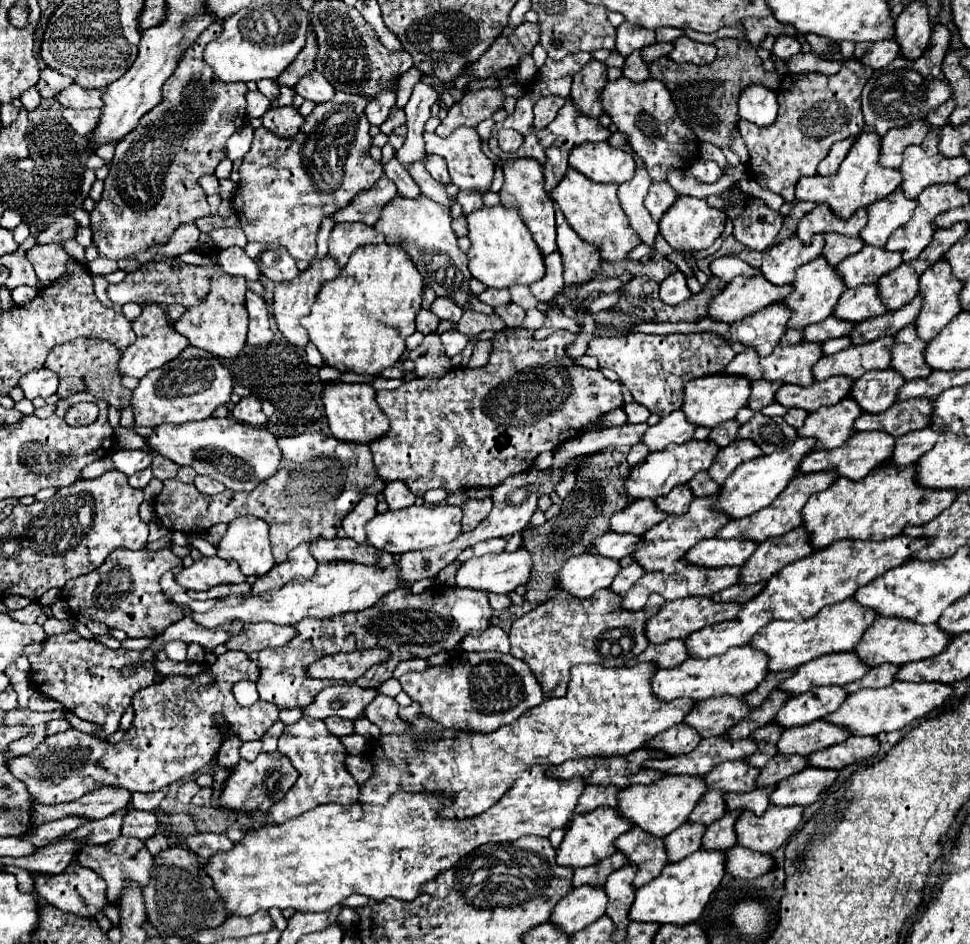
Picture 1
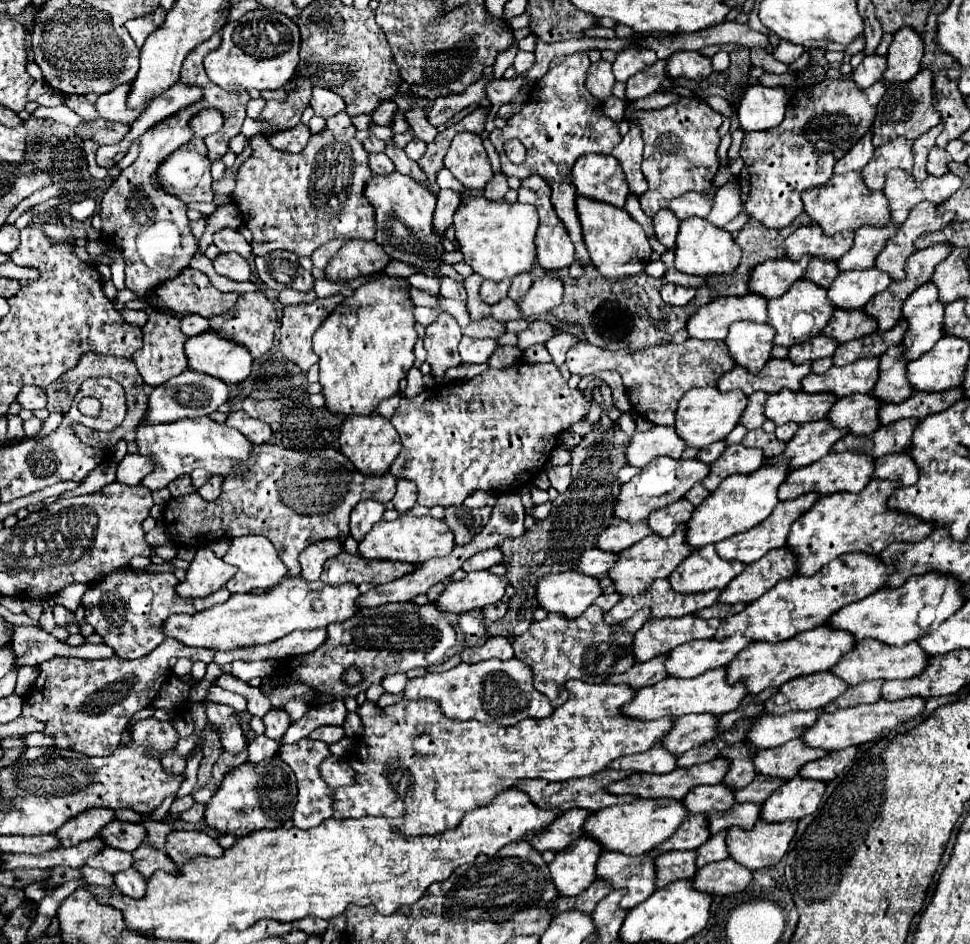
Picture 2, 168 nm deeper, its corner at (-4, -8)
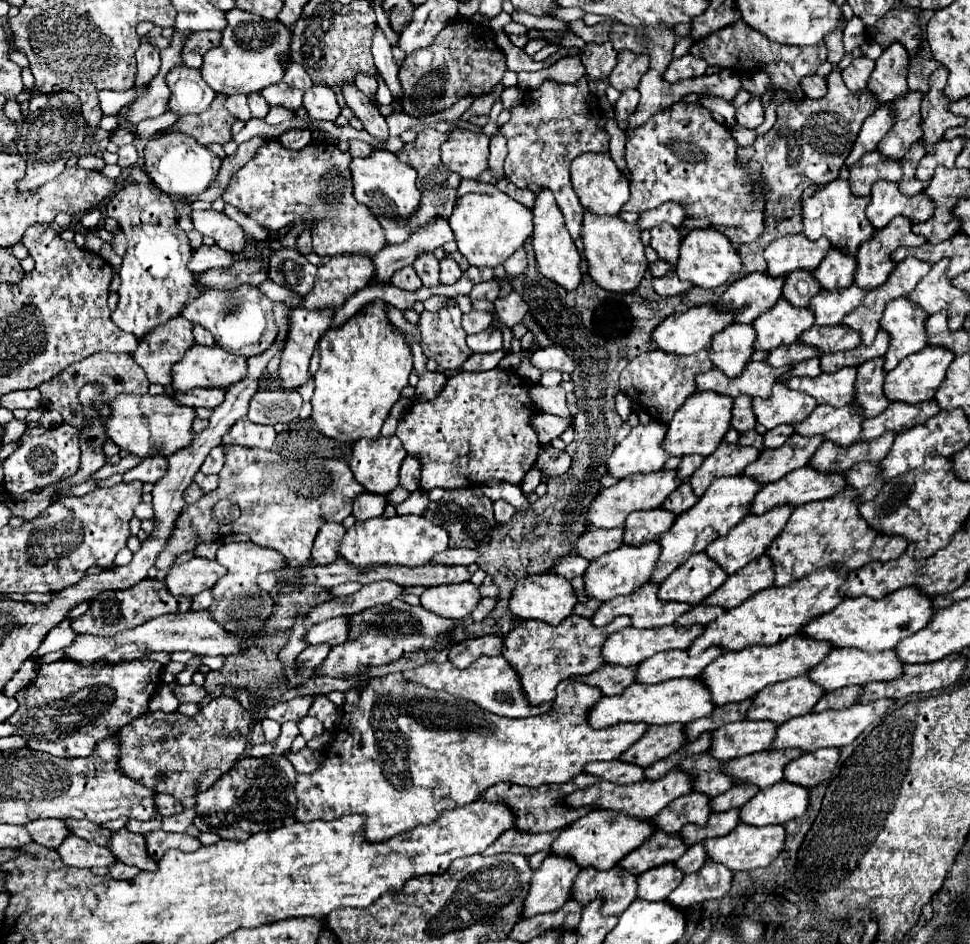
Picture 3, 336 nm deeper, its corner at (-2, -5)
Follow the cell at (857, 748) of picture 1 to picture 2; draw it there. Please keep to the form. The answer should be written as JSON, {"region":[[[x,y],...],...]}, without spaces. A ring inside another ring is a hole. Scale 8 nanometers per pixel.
{"region":[[[845,748],[845,750],[829,752],[825,758],[805,764],[799,770],[799,776],[821,780],[821,782],[831,782],[847,766],[847,762],[855,758],[855,754],[857,754],[857,748]]]}

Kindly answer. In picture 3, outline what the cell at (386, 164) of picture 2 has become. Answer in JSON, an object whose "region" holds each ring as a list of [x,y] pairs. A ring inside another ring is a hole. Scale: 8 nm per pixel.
{"region":[[[351,141],[349,143],[349,153],[351,153],[351,157],[367,157],[367,153],[371,153],[373,149],[367,145],[367,143],[363,143],[363,141]]]}

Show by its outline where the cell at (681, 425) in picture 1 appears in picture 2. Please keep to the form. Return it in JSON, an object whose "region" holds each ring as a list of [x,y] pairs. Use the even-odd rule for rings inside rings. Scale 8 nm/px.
{"region":[[[653,426],[649,432],[637,432],[631,438],[627,448],[627,462],[643,468],[657,456],[667,454],[671,458],[681,458],[685,448],[685,440],[679,438],[673,426]]]}

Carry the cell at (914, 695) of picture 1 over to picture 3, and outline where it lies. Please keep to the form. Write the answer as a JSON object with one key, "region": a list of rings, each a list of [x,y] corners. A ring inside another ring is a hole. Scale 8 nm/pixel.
{"region":[[[877,699],[875,703],[857,703],[849,709],[839,709],[839,711],[821,711],[821,713],[807,713],[803,717],[795,717],[783,725],[779,725],[777,735],[773,739],[773,743],[769,745],[769,749],[787,749],[787,747],[795,747],[801,749],[805,753],[817,751],[821,747],[845,747],[851,745],[861,733],[863,729],[867,729],[875,719],[879,719],[887,707],[893,703],[893,699]]]}

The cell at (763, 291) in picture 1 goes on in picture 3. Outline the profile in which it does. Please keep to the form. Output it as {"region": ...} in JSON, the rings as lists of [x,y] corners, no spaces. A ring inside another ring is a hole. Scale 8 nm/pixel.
{"region":[[[703,305],[703,307],[685,309],[685,311],[675,311],[661,325],[657,325],[657,329],[651,333],[651,341],[655,341],[657,349],[661,349],[665,353],[691,355],[691,353],[697,353],[701,349],[707,349],[711,337],[715,333],[723,331],[733,321],[733,317],[735,317],[735,313],[727,313],[723,309],[719,311],[713,305]]]}

